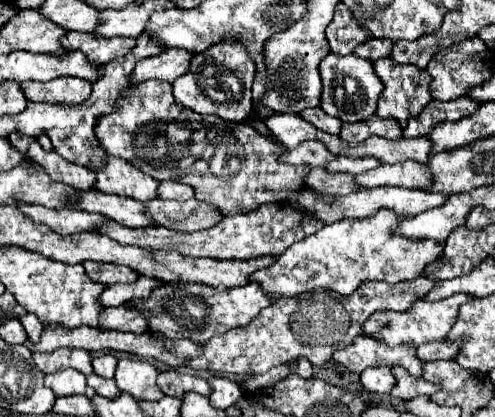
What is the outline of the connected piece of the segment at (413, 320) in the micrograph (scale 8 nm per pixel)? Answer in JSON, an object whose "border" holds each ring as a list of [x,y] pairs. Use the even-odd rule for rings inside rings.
{"border":[[[457,293],[449,299],[443,299],[443,301],[425,301],[425,299],[419,299],[417,303],[413,303],[413,307],[409,311],[403,311],[403,313],[375,313],[363,327],[363,333],[369,335],[369,337],[375,337],[379,341],[385,341],[389,345],[399,345],[399,343],[415,343],[415,345],[421,345],[421,343],[429,343],[429,341],[437,341],[437,339],[443,339],[455,319],[457,319],[457,311],[463,303],[467,301],[473,301],[475,297],[473,295],[465,295],[465,293]]]}

